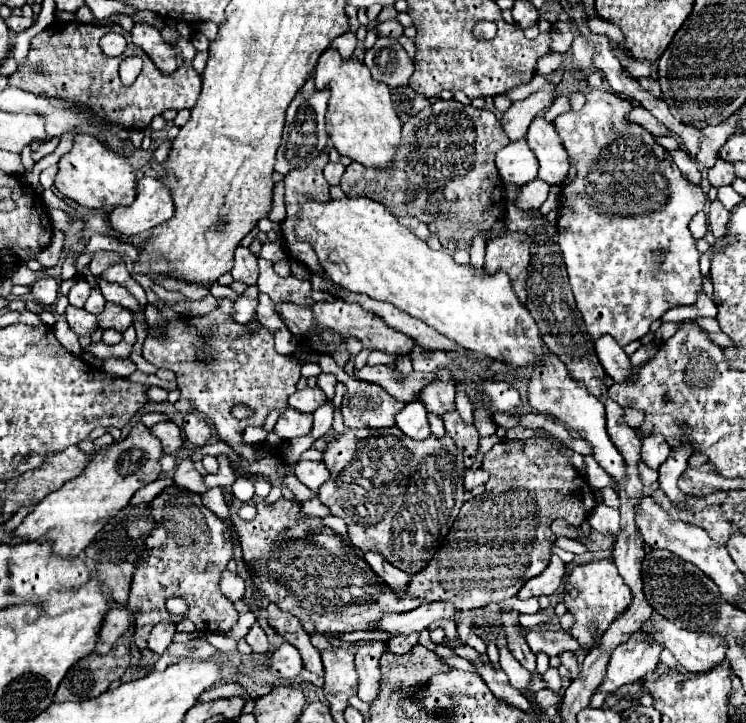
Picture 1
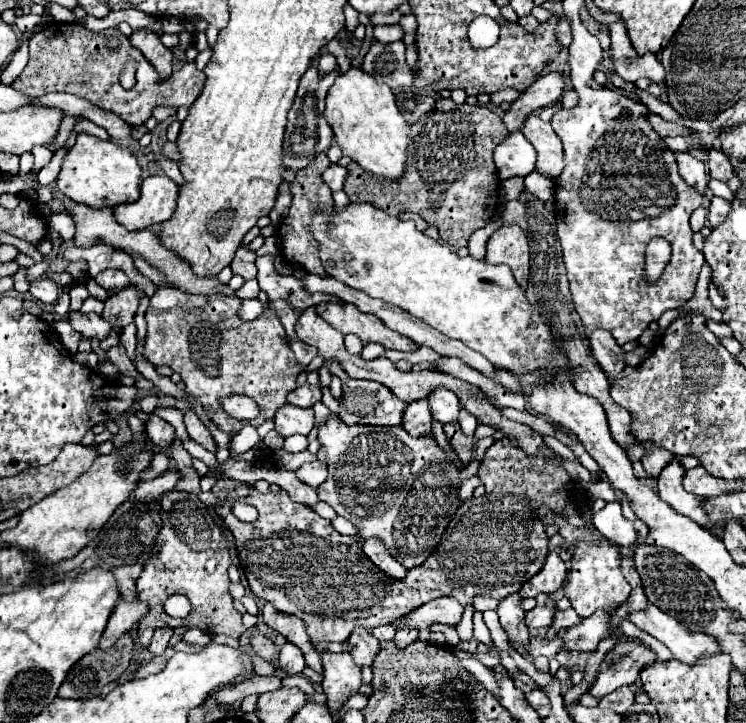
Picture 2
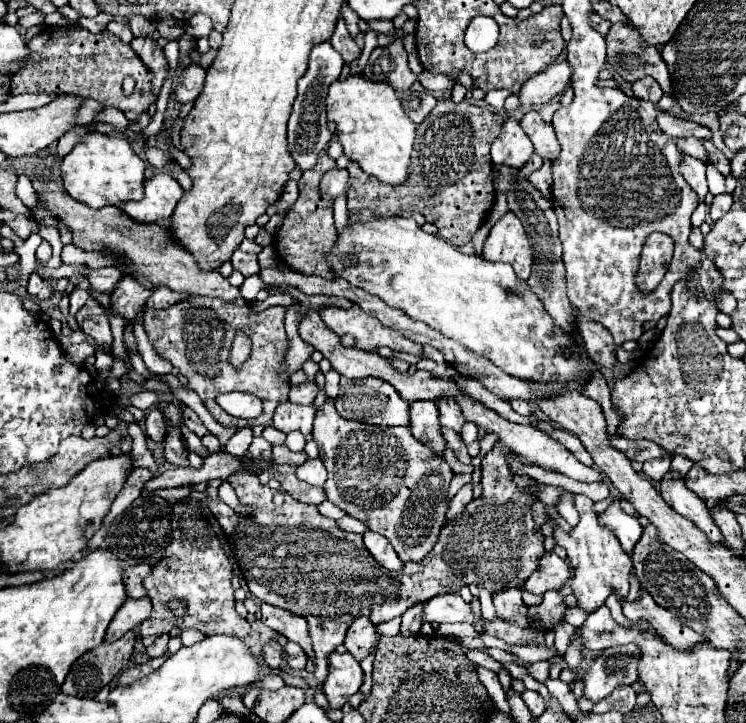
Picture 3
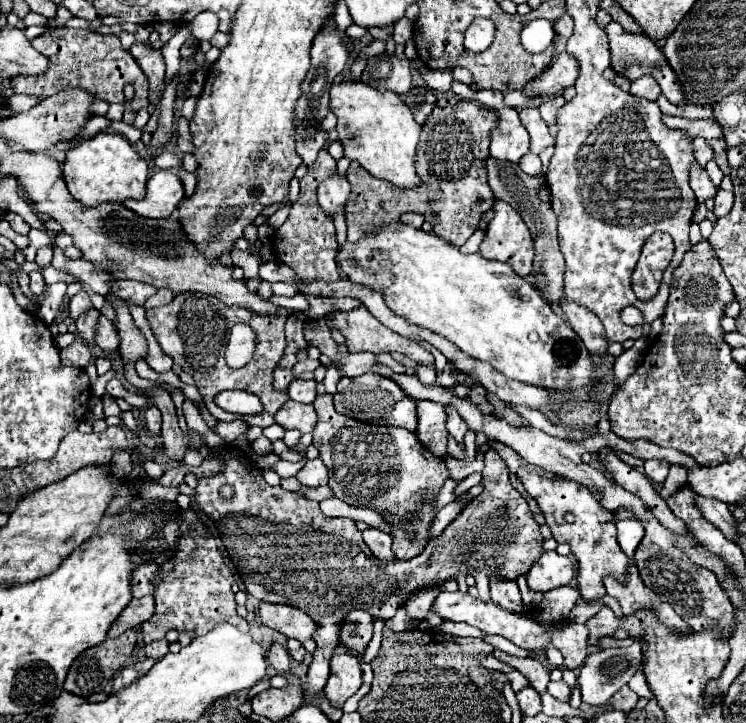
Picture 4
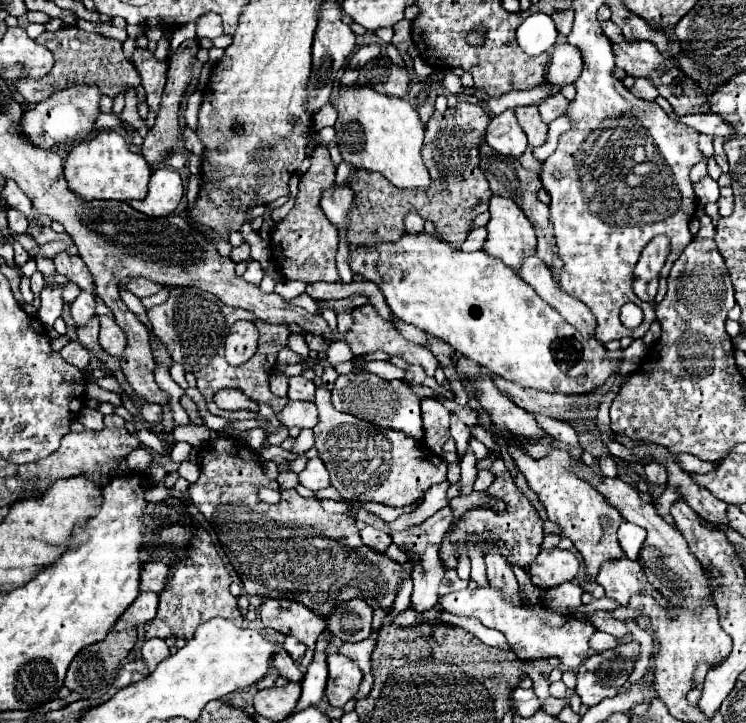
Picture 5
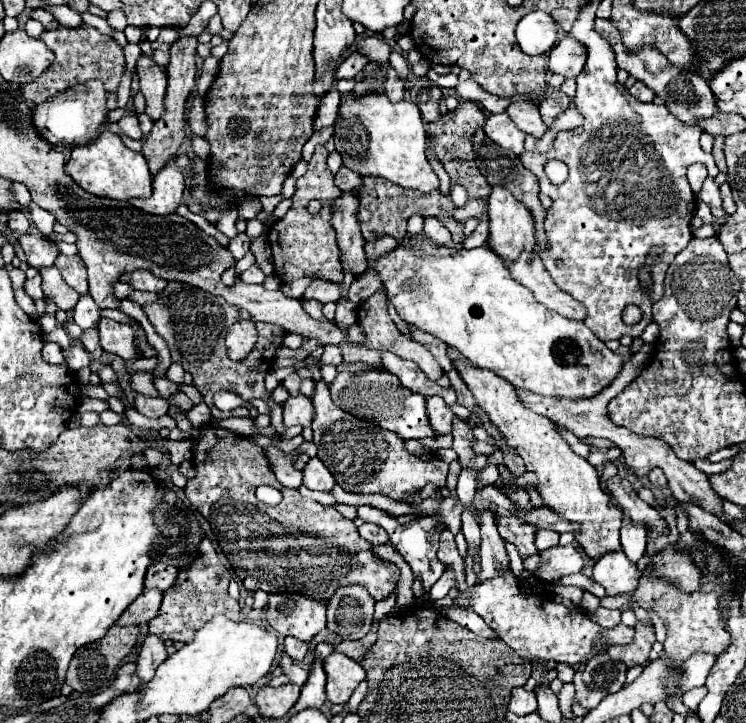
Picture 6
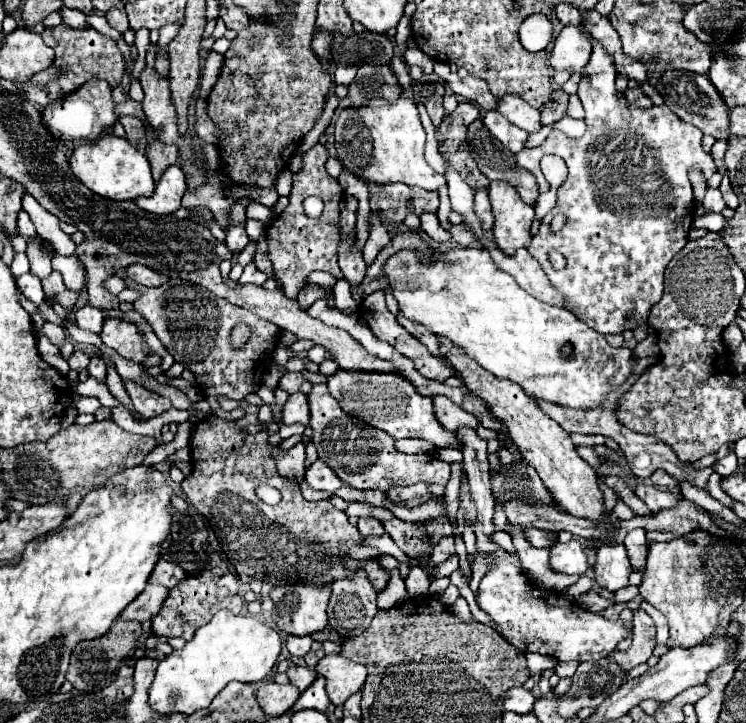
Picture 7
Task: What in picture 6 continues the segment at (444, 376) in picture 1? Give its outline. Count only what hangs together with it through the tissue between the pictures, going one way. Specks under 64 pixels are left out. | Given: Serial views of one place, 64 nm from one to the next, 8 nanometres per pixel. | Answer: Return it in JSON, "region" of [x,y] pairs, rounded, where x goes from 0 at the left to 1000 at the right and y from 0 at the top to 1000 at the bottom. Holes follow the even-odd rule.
{"region":[[[609,578],[606,603],[609,603],[609,617],[606,617],[606,622],[614,628],[614,639],[617,639],[617,642],[635,639],[638,653],[643,653],[643,650],[651,645],[651,631],[638,631],[638,628],[633,625],[633,620],[630,620],[630,614],[635,611],[633,589],[630,589],[627,584],[622,584],[622,581]]]}

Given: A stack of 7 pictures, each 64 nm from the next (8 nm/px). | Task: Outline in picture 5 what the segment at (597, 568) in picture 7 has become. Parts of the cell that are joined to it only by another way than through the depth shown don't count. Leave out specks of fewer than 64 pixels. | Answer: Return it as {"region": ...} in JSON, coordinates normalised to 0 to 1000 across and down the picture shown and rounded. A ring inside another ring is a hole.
{"region":[[[820,775],[820,777],[810,777],[804,791],[802,791],[802,808],[810,811],[812,824],[826,830],[831,838],[839,841],[839,835],[845,833],[845,824],[850,822],[871,822],[877,824],[877,830],[882,830],[887,838],[893,835],[893,827],[885,824],[882,819],[877,819],[874,808],[866,802],[858,777],[853,775]]]}

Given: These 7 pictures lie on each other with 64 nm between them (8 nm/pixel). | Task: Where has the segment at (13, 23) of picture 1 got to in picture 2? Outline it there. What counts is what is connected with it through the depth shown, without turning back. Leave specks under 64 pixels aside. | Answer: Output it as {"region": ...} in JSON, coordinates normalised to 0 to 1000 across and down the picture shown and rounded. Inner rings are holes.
{"region":[[[38,19],[38,22],[24,22],[24,25],[19,28],[19,33],[24,36],[24,41],[27,41],[27,44],[43,41],[51,30],[54,30],[54,22],[46,22],[46,19]]]}

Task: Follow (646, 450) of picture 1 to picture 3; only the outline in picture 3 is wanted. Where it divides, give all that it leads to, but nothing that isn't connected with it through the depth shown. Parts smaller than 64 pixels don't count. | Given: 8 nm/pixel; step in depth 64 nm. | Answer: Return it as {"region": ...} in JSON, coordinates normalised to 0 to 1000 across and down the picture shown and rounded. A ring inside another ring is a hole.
{"region":[[[887,631],[887,633],[869,636],[869,639],[863,639],[863,650],[861,650],[861,653],[863,653],[871,664],[885,667],[885,664],[887,664],[887,658],[895,653],[898,639],[901,639],[901,631]]]}

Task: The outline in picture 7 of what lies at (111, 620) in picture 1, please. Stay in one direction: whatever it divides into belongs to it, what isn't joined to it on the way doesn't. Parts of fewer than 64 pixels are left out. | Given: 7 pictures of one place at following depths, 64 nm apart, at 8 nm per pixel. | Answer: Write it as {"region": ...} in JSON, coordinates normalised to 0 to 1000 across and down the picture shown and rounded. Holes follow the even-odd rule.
{"region":[[[198,808],[190,816],[190,824],[185,824],[185,830],[180,830],[180,835],[169,838],[161,858],[182,858],[182,860],[204,858],[214,846],[214,841],[223,830],[223,822],[225,822],[225,813],[212,811],[212,808]]]}

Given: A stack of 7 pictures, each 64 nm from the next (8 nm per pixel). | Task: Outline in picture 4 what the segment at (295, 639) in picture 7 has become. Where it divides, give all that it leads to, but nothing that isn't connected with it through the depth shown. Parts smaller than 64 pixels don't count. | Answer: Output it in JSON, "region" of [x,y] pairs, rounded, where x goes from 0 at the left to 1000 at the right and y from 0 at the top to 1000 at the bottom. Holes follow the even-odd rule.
{"region":[[[386,885],[386,905],[389,905],[389,910],[394,913],[394,916],[405,916],[408,913],[408,907],[410,907],[410,899],[405,896],[405,891],[399,888],[399,885]]]}

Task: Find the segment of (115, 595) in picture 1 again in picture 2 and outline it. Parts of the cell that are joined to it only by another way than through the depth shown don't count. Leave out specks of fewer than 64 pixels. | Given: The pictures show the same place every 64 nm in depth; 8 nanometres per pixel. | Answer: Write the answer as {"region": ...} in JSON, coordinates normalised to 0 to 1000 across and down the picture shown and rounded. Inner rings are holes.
{"region":[[[169,780],[169,783],[155,783],[147,791],[153,791],[153,799],[158,802],[158,819],[164,819],[164,827],[177,833],[182,830],[182,802],[190,794],[188,780]]]}

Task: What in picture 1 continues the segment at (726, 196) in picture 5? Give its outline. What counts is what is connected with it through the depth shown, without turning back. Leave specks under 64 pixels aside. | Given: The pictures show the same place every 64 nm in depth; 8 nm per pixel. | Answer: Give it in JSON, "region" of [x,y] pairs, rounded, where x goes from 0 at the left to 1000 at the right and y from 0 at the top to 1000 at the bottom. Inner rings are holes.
{"region":[[[965,277],[952,279],[952,285],[949,285],[949,310],[952,310],[952,321],[954,321],[960,329],[968,329],[968,326],[973,324],[976,299],[979,299],[979,293],[968,285]]]}

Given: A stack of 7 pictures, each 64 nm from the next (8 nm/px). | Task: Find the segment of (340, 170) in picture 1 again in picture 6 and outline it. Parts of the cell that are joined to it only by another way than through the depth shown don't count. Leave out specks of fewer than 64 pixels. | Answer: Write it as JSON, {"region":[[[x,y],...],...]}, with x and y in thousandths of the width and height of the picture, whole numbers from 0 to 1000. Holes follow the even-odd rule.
{"region":[[[458,266],[453,277],[445,279],[445,313],[453,324],[453,343],[464,365],[472,371],[475,379],[491,376],[491,351],[488,351],[488,332],[483,324],[483,313],[477,304],[480,293],[480,274],[472,266]]]}

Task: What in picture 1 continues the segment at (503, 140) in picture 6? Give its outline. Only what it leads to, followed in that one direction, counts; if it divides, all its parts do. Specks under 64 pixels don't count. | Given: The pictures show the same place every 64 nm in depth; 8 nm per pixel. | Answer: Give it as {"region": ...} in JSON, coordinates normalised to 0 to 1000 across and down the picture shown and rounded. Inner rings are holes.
{"region":[[[705,194],[684,196],[665,213],[665,230],[676,254],[702,257],[721,243],[721,221],[710,210]]]}

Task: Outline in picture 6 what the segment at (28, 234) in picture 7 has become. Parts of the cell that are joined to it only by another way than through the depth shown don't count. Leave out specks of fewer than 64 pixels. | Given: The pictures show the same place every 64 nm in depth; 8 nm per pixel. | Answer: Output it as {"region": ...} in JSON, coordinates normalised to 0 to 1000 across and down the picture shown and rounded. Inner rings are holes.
{"region":[[[27,290],[17,292],[12,299],[11,314],[19,321],[27,321],[27,324],[38,322],[40,304],[38,304],[35,293]]]}

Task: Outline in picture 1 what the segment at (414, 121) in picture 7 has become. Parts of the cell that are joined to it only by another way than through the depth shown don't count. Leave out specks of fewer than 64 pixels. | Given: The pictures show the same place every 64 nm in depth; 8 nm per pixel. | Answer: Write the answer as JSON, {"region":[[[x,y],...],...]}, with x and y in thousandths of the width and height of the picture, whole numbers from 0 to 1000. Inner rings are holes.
{"region":[[[440,66],[424,91],[421,100],[424,124],[442,124],[442,141],[437,155],[437,183],[448,199],[448,205],[466,216],[475,224],[483,224],[493,232],[520,232],[528,210],[536,199],[539,169],[534,166],[525,138],[523,122],[512,113],[504,113],[496,105],[496,97],[477,80],[458,80],[450,66]]]}

